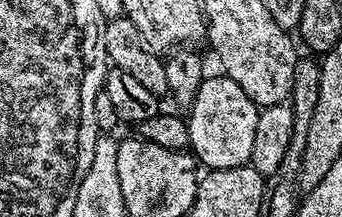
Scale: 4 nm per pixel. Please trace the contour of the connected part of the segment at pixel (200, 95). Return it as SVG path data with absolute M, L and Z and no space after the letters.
M219 75L220 77L205 76L196 93L193 95L190 108L186 113L188 122L188 144L197 162L201 166L206 165L209 170L234 168L239 165L249 164L254 151L254 127L258 123L258 106L252 102L250 95L242 91L240 84L232 77Z

